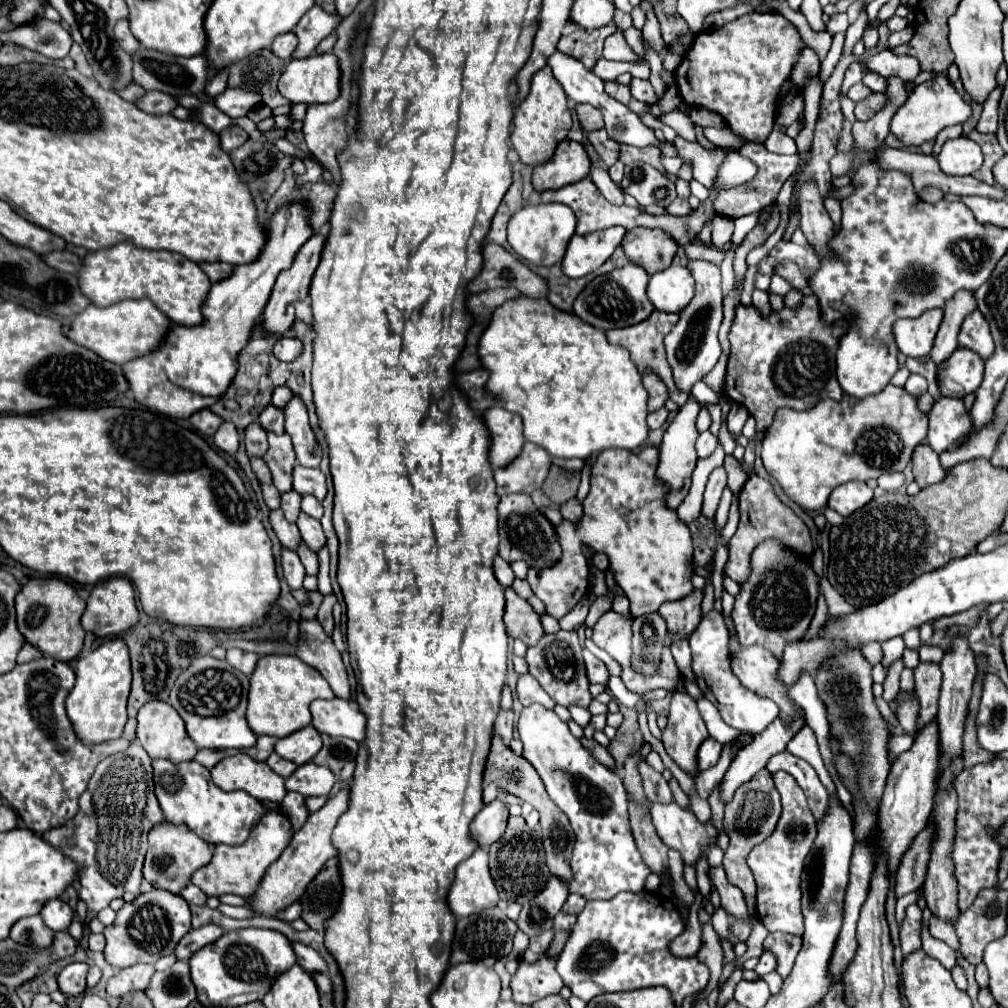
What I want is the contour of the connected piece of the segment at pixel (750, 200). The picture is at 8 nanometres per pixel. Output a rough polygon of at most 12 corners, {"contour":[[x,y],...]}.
{"contour":[[747,143],[741,157],[757,175],[717,189],[717,215],[735,219],[771,205],[799,155],[777,155]]}

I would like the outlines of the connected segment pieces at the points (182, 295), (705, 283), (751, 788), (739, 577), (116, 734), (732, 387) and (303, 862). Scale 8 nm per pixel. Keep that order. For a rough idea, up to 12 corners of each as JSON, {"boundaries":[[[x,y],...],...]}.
{"boundaries":[[[121,243],[85,255],[97,307],[149,299],[173,323],[203,323],[211,281],[179,253]],[[689,259],[695,297],[665,337],[675,385],[691,391],[717,363],[721,271]],[[761,769],[725,805],[727,881],[757,917],[747,855],[773,833],[781,799]],[[759,475],[739,495],[739,527],[725,573],[749,575],[749,555],[779,539],[811,557],[807,525]],[[109,639],[75,667],[67,715],[85,743],[119,739],[129,649]],[[737,305],[725,395],[757,421],[841,399],[847,321]],[[343,787],[307,817],[249,899],[267,917],[303,895],[329,857]]]}

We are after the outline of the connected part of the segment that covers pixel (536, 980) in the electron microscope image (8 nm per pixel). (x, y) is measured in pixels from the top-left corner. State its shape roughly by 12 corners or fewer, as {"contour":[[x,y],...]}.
{"contour":[[519,959],[513,1001],[531,1005],[561,991],[556,960]]}

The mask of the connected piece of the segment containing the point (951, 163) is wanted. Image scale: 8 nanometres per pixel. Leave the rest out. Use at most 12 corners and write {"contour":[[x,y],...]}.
{"contour":[[961,135],[945,141],[937,159],[947,175],[971,175],[983,153]]}

